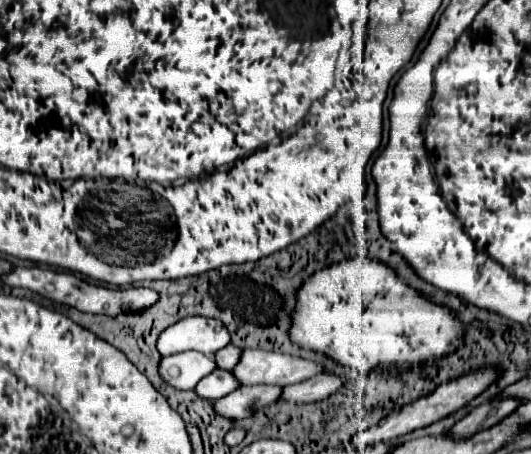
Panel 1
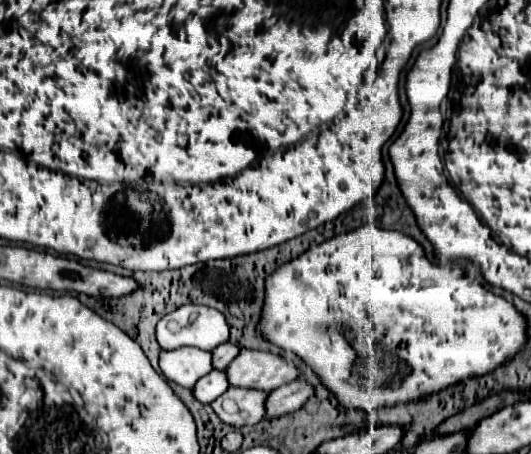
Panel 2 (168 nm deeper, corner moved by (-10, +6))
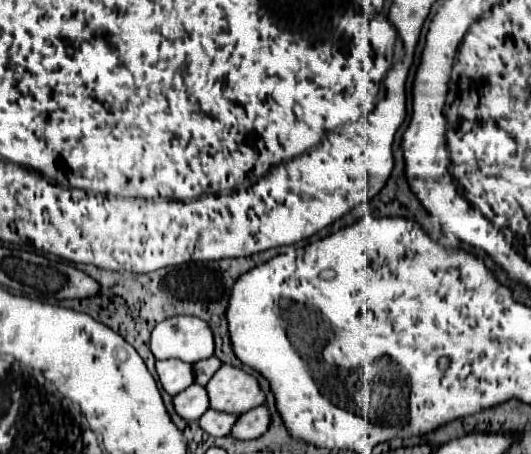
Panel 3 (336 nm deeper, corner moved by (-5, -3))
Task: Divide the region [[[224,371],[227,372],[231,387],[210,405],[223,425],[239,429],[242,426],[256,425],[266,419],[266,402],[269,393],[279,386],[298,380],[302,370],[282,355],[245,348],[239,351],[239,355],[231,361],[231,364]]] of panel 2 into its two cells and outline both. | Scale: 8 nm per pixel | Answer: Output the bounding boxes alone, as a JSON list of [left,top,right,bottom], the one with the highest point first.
[[224,348,302,393],[211,386,269,429]]

